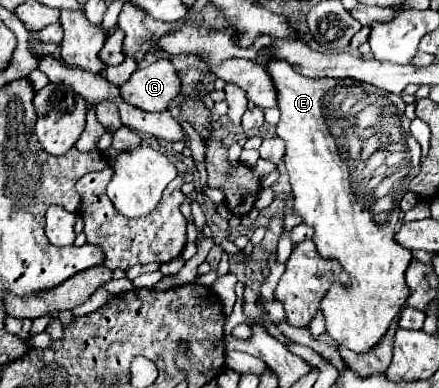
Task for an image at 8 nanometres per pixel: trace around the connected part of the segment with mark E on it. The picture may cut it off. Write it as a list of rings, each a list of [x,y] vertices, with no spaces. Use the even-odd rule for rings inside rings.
[[[271,59],[267,71],[277,89],[281,121],[277,125],[277,137],[285,141],[285,167],[295,195],[295,211],[303,217],[303,223],[315,229],[313,243],[319,249],[319,255],[325,259],[335,259],[351,277],[351,287],[333,285],[321,303],[325,315],[327,333],[343,347],[355,353],[367,353],[377,347],[383,335],[387,333],[393,319],[401,313],[409,299],[409,287],[405,283],[405,271],[413,253],[399,247],[395,241],[395,229],[399,221],[399,201],[407,193],[409,181],[419,173],[421,147],[409,131],[409,119],[405,117],[405,103],[399,95],[375,89],[373,85],[353,81],[353,79],[307,79],[301,73],[293,71],[287,61]],[[371,115],[383,115],[379,121]],[[363,145],[395,145],[391,149],[381,147],[385,153],[401,153],[397,165],[383,163],[383,169],[375,169],[371,177],[365,177],[367,155],[363,155]]]

